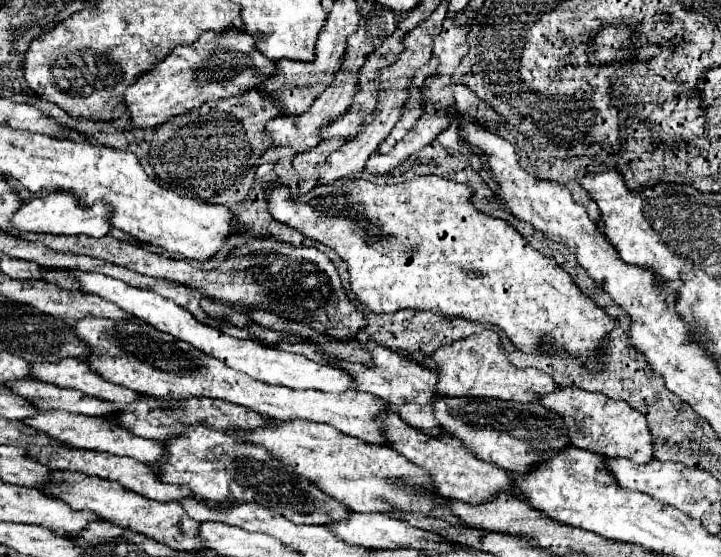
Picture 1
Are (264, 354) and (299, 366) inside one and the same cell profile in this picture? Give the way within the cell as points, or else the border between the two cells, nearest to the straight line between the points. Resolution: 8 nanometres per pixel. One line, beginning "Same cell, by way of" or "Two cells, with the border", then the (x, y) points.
Same cell, by way of (274, 368)

